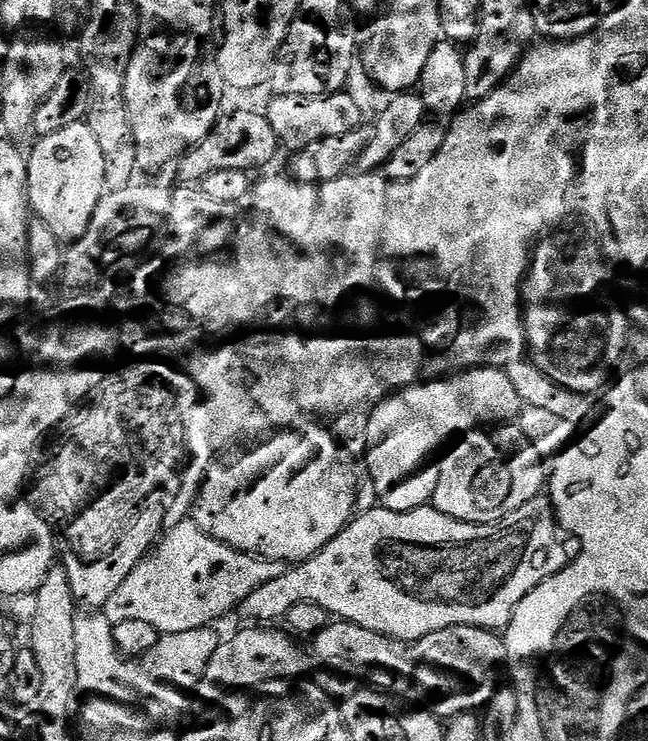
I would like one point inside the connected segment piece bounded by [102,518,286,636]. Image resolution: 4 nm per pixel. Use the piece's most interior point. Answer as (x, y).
(191, 579)

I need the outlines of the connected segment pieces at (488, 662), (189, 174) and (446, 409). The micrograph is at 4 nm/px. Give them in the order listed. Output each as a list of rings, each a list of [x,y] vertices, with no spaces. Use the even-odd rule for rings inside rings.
[[[454,626],[426,634],[418,642],[418,684],[428,695],[431,711],[440,718],[475,713],[492,701],[496,679],[506,664],[503,639],[495,631],[474,626]]]
[[[236,112],[232,117],[225,119],[217,128],[209,134],[203,143],[196,145],[187,155],[180,157],[181,181],[203,182],[210,174],[218,170],[242,170],[243,172],[255,173],[259,164],[268,160],[268,155],[278,148],[280,139],[274,134],[274,126],[270,126],[267,115],[260,112]]]
[[[487,366],[461,370],[447,378],[433,378],[413,384],[412,387],[401,388],[388,399],[381,400],[371,409],[366,437],[368,470],[372,474],[371,483],[379,503],[395,512],[413,512],[416,508],[431,505],[440,478],[440,464],[432,459],[436,455],[439,457],[449,445],[467,436],[469,432],[485,426],[504,426],[515,421],[520,415],[521,407],[520,395],[514,388],[514,382],[510,382],[507,371]]]

